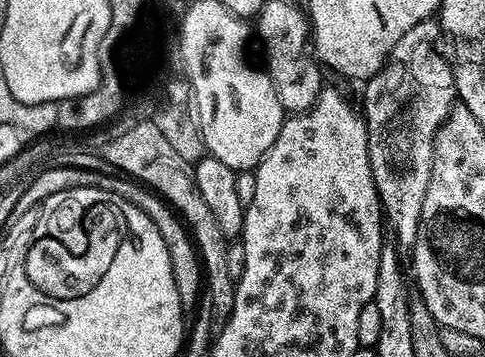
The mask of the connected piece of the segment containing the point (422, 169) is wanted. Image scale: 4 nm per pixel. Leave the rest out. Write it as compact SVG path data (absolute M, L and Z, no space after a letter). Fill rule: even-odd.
M438 20L417 23L417 27L405 31L383 66L362 86L361 116L367 123L369 163L385 225L407 239L415 238L421 223L435 136L457 103L455 70L452 62L439 54L439 40L444 37Z

